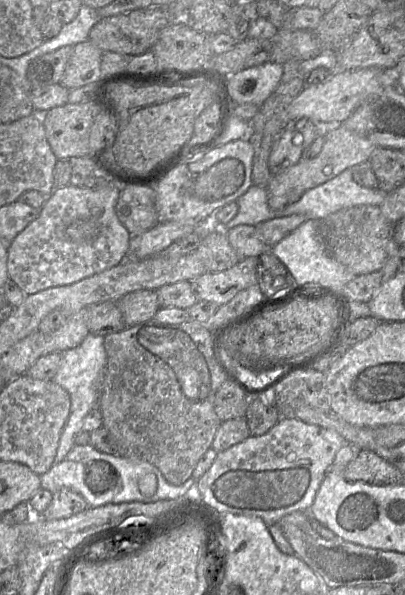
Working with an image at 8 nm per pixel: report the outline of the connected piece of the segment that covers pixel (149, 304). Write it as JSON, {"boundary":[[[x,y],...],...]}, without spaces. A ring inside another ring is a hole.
{"boundary":[[[137,290],[116,301],[127,327],[145,323],[154,318],[161,308],[155,290]]]}

